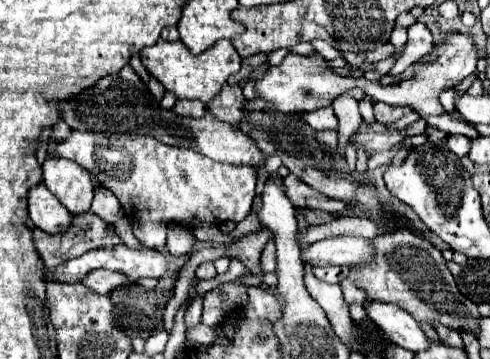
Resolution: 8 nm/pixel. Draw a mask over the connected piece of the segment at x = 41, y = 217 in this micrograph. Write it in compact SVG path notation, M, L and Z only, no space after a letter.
M42 182L28 190L28 214L34 226L48 234L60 234L68 230L76 218L68 212L68 208L64 208L64 204L60 204L60 200L56 200L56 196L52 196L52 192L48 192Z

